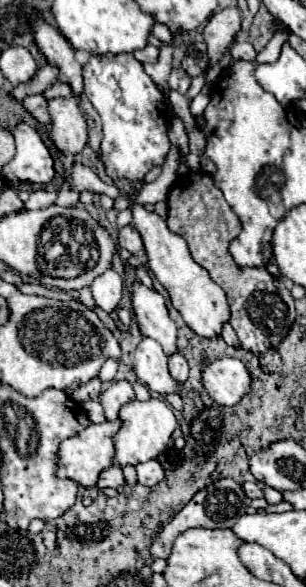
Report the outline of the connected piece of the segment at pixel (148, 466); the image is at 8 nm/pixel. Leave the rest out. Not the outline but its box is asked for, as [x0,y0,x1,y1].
[136,460,164,486]

